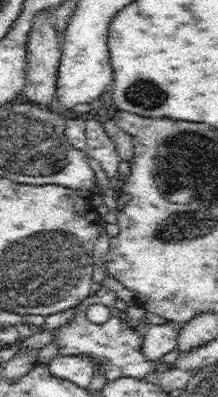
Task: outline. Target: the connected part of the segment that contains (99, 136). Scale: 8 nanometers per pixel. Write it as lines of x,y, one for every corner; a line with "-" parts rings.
95,119
85,121
87,132
87,145
84,153
99,161
108,177
115,177
119,163
122,159
117,154
115,144
106,134
103,124

